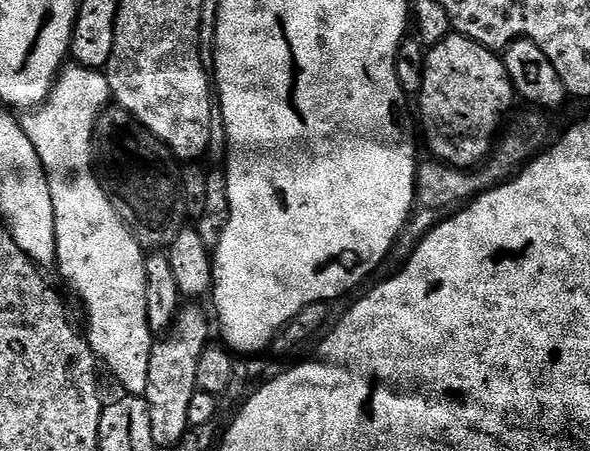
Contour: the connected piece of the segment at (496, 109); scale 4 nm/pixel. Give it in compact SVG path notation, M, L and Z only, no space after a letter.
M451 32L439 44L428 47L419 101L425 138L429 141L430 152L433 153L430 155L444 162L446 166L473 168L490 153L495 142L493 133L496 132L501 117L508 112L509 105L515 102L515 91L504 61L494 51L467 36Z

